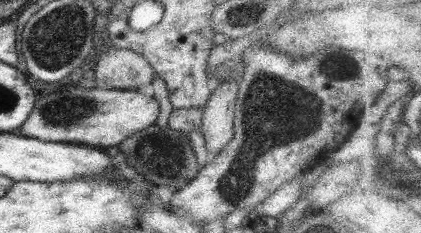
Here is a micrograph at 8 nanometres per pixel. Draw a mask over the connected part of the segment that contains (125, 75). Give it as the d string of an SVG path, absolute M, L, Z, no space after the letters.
M109 48L95 64L95 79L110 84L115 90L136 90L153 81L153 70L139 54L129 49Z

